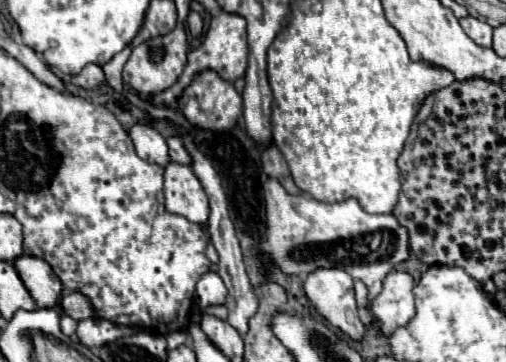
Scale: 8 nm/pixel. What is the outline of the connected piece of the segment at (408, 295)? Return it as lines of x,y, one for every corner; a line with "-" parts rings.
391,270
385,276
381,294
373,300
371,310
379,330
387,336
391,336
395,328
405,326
415,314
413,276
401,270

